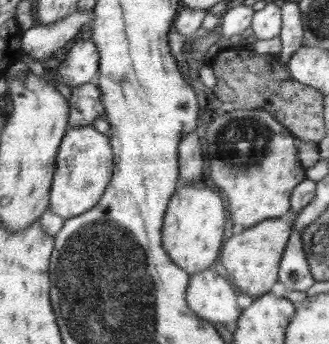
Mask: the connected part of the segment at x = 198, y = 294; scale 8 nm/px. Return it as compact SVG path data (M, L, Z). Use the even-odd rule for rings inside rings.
M215 267L191 275L187 302L196 314L214 324L231 323L241 315L233 287L215 271Z

